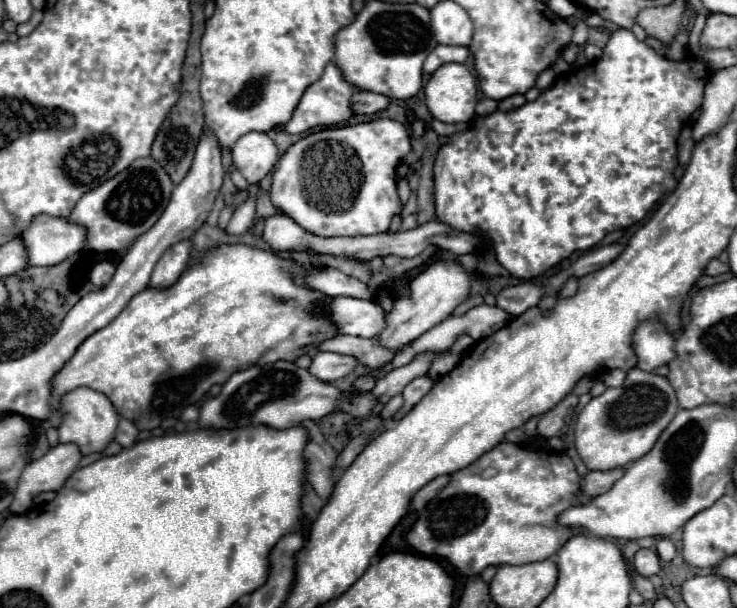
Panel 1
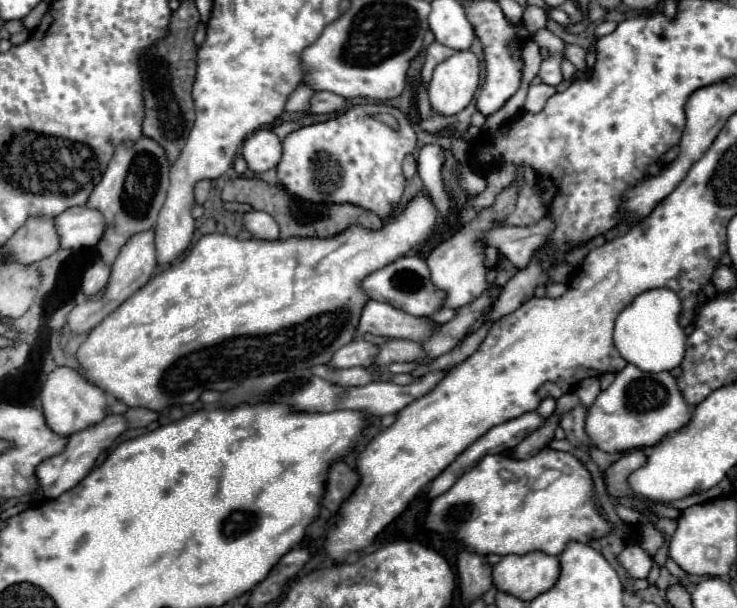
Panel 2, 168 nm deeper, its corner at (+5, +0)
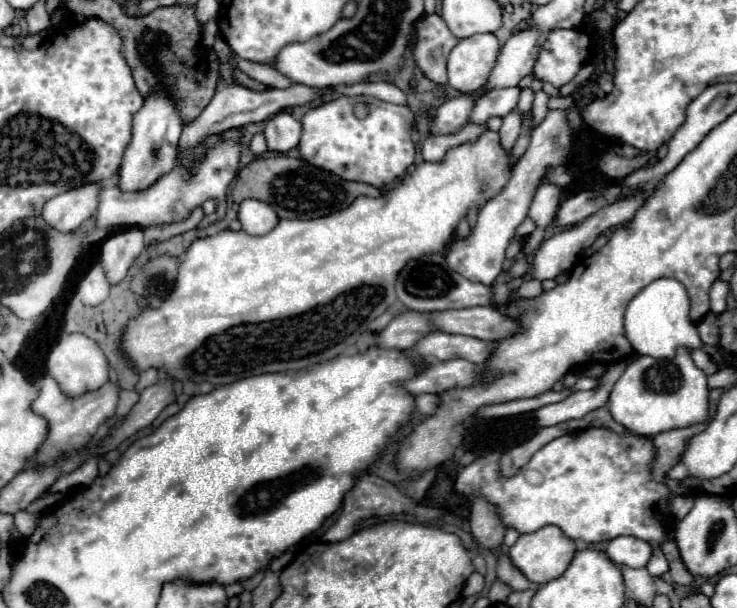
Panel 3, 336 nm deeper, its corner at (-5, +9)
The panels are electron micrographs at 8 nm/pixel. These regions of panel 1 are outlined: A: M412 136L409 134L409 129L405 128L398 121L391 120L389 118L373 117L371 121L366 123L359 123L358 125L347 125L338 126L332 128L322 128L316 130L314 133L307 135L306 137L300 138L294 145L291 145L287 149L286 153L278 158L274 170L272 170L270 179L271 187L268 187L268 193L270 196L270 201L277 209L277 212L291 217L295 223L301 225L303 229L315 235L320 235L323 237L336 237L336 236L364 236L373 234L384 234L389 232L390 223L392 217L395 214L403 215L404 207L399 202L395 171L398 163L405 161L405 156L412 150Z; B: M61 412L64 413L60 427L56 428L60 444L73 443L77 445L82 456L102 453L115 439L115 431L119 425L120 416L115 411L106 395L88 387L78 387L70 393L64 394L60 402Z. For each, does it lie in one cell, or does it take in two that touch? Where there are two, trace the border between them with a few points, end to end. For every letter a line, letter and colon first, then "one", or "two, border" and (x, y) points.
A: one
B: one

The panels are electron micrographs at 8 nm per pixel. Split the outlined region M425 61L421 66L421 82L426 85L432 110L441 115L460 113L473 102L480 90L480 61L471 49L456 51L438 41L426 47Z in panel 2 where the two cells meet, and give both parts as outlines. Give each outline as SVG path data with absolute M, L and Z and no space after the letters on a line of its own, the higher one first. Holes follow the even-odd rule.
M433 41L426 47L425 61L423 61L423 66L421 66L421 82L424 85L429 84L431 77L433 75L434 68L437 67L439 63L452 57L456 53L455 49L450 49L438 41Z
M471 49L456 51L452 57L448 57L434 68L431 81L426 85L431 109L447 116L460 113L474 101L481 84L478 57L472 53Z

